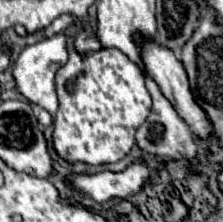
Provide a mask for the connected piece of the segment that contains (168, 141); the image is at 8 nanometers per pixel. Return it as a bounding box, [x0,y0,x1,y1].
[136,77,198,163]

